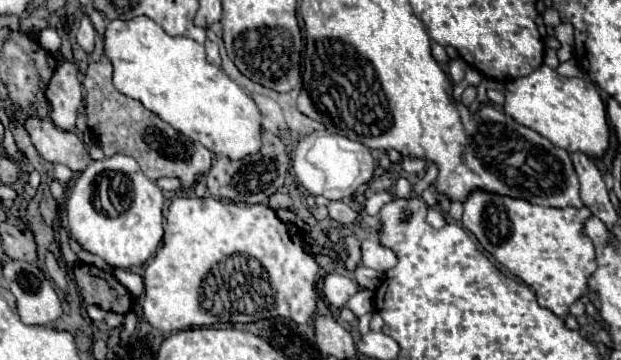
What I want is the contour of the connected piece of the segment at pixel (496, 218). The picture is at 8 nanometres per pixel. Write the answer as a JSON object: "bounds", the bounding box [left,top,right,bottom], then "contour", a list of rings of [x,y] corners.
{"bounds":[462,189,596,317],"contour":[[[474,189],[464,201],[462,225],[476,235],[496,261],[534,289],[542,307],[564,317],[568,315],[568,307],[586,293],[588,277],[596,269],[594,245],[582,235],[582,225],[590,215],[586,207],[542,207],[524,199]]]}

